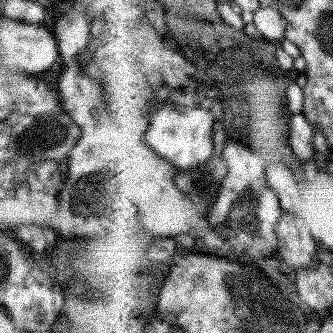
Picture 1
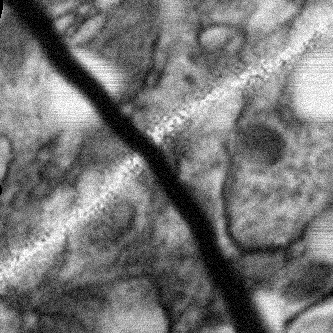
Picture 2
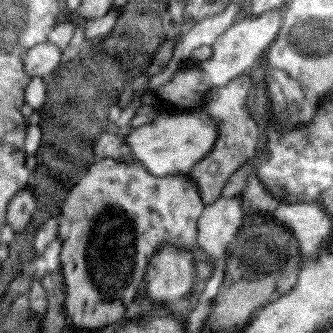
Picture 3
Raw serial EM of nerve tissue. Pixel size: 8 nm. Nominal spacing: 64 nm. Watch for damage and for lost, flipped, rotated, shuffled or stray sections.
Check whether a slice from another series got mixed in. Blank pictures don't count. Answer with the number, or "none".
none

